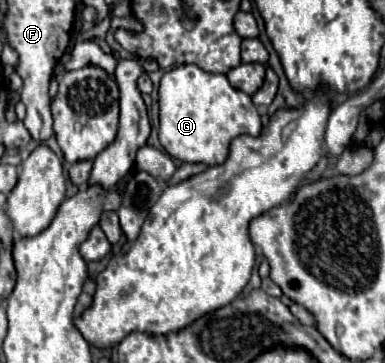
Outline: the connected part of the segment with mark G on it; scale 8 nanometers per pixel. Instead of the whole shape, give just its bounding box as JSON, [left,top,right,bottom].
[160,64,262,166]

